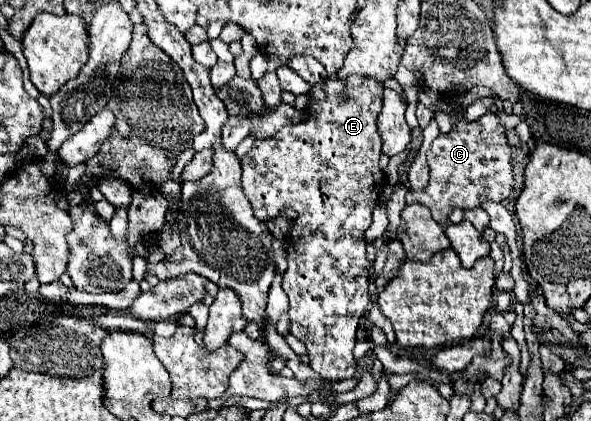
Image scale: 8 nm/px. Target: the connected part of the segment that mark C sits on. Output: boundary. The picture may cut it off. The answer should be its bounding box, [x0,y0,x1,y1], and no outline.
[408,114,514,224]

